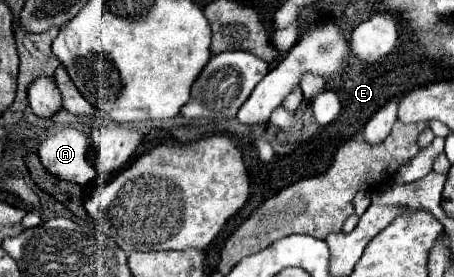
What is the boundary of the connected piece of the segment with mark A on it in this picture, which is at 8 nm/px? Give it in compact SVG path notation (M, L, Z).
M62 129L40 143L38 157L48 173L58 179L86 185L96 177L86 159L90 137L78 129Z

